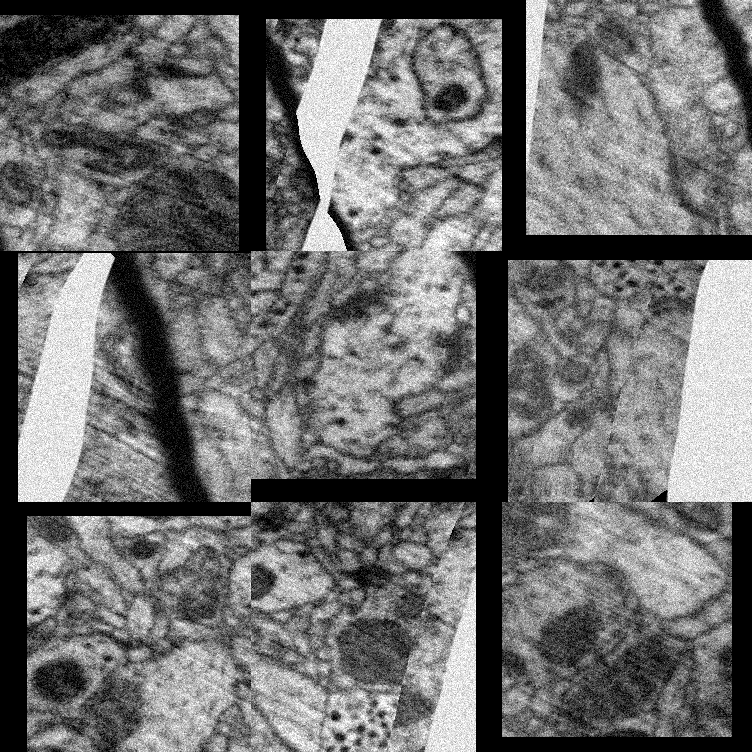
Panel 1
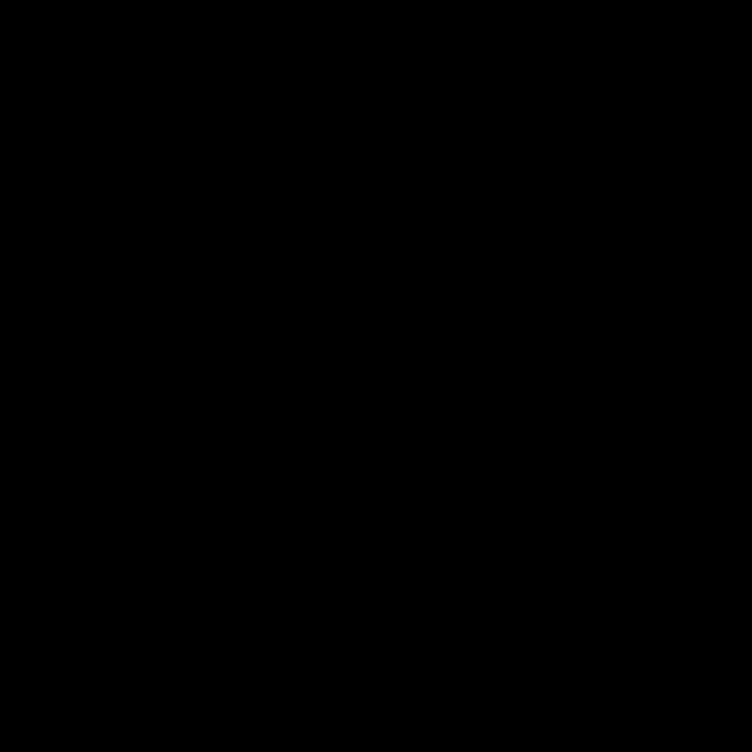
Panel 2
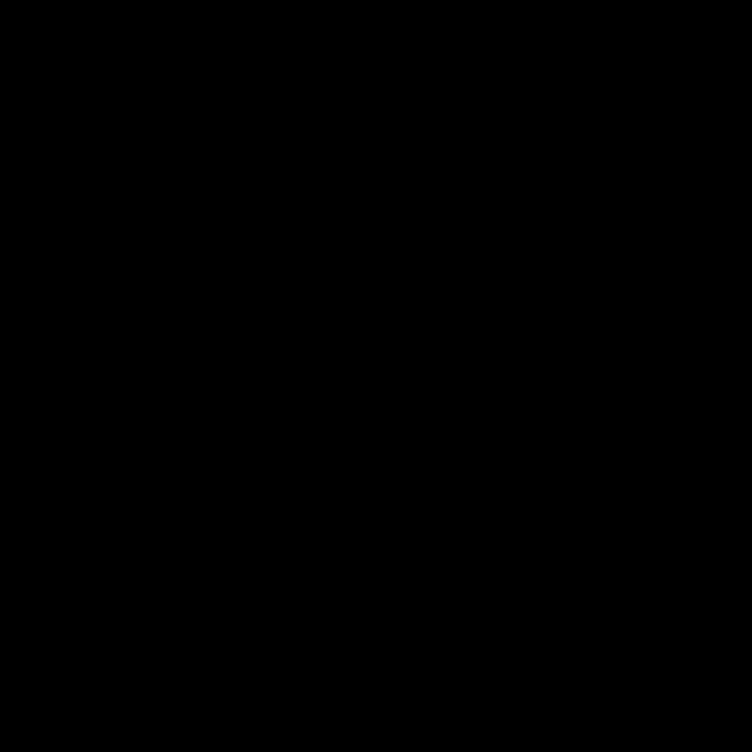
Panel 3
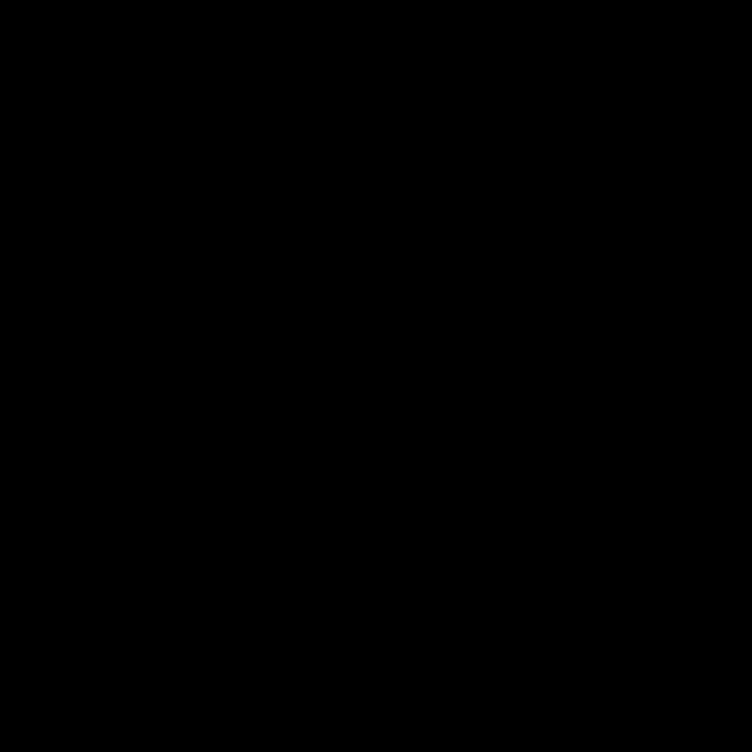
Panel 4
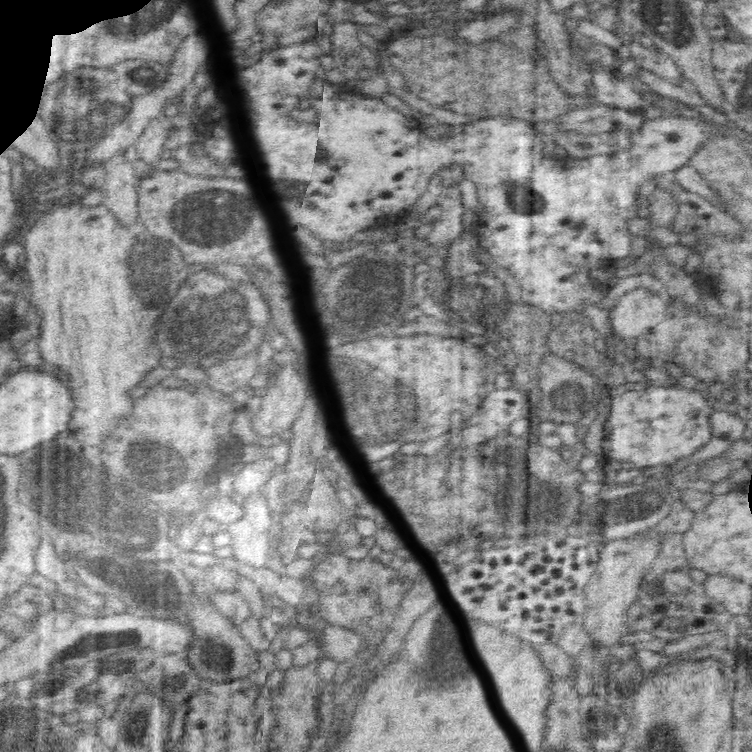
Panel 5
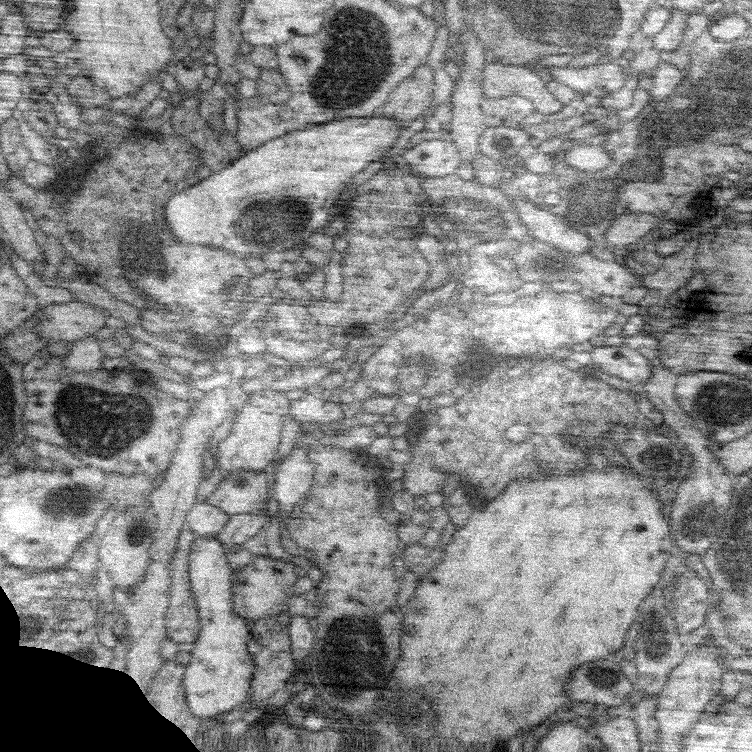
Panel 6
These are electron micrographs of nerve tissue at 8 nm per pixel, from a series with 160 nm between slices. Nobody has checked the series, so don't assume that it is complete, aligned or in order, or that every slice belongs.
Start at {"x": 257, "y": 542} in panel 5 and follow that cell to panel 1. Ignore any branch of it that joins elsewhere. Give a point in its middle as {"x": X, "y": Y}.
{"x": 240, "y": 442}

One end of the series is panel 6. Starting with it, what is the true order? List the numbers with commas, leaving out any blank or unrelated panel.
6, 1, 5

